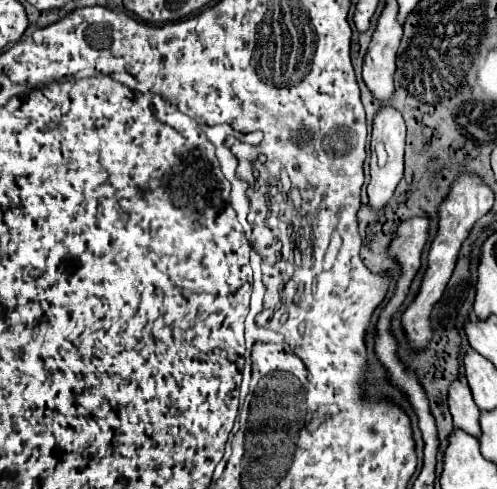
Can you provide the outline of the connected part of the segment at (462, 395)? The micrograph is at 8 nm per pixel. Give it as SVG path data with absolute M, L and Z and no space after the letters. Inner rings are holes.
M454 380L452 386L448 388L448 408L454 420L454 426L472 434L472 436L480 436L480 410L476 408L470 388L462 382L462 380Z

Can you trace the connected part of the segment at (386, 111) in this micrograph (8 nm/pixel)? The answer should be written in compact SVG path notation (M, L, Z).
M384 104L372 122L372 142L370 142L370 184L368 184L368 196L370 206L374 210L380 210L394 194L398 182L402 180L404 172L404 138L406 138L406 126L390 104Z

